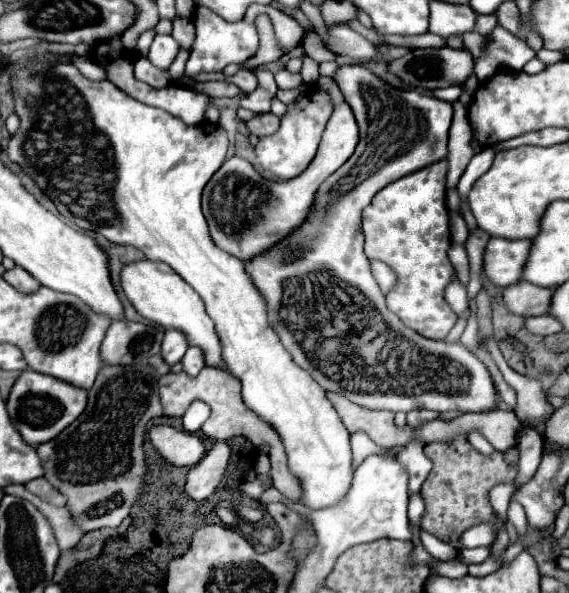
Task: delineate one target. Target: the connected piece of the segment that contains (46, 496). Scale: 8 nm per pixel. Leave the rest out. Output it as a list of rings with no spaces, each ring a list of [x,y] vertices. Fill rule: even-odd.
[[[45,478],[31,480],[31,482],[27,482],[25,488],[31,490],[33,494],[37,494],[39,498],[43,498],[43,500],[55,504],[55,506],[65,506],[65,496],[61,496],[61,492],[57,492]]]

